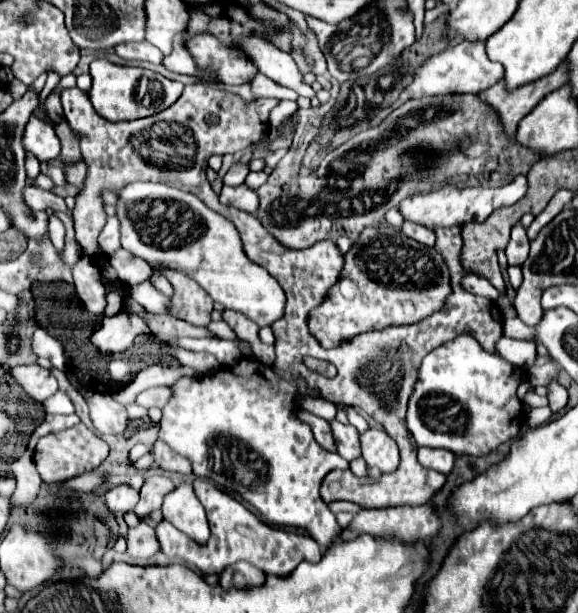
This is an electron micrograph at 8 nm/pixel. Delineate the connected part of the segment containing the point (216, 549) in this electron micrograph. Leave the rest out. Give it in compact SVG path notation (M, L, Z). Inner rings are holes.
M196 477L192 481L192 485L196 489L200 503L204 503L212 537L208 539L208 543L200 545L196 541L190 541L186 535L182 535L170 523L162 521L156 527L156 535L158 535L162 553L166 557L196 565L204 573L220 573L224 569L224 565L232 565L232 563L244 559L268 575L288 575L302 561L308 561L308 563L320 561L322 551L310 535L306 535L306 533L298 535L292 531L284 531L284 529L276 529L276 527L266 525L254 513L250 513L240 501L230 497L226 491L220 491L218 487L214 487L206 479Z

